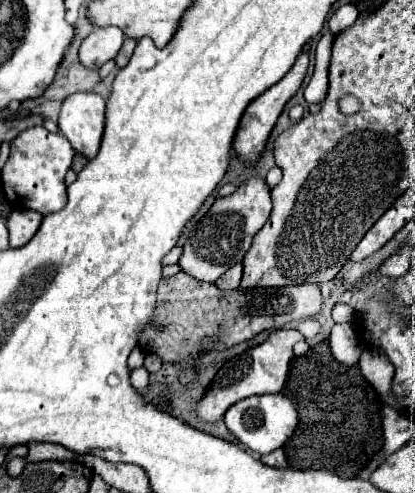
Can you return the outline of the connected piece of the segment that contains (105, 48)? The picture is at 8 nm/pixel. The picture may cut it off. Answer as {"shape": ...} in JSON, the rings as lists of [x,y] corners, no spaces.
{"shape":[[[99,28],[83,40],[79,46],[79,62],[87,70],[101,68],[107,60],[113,60],[123,44],[123,32],[119,28]]]}

